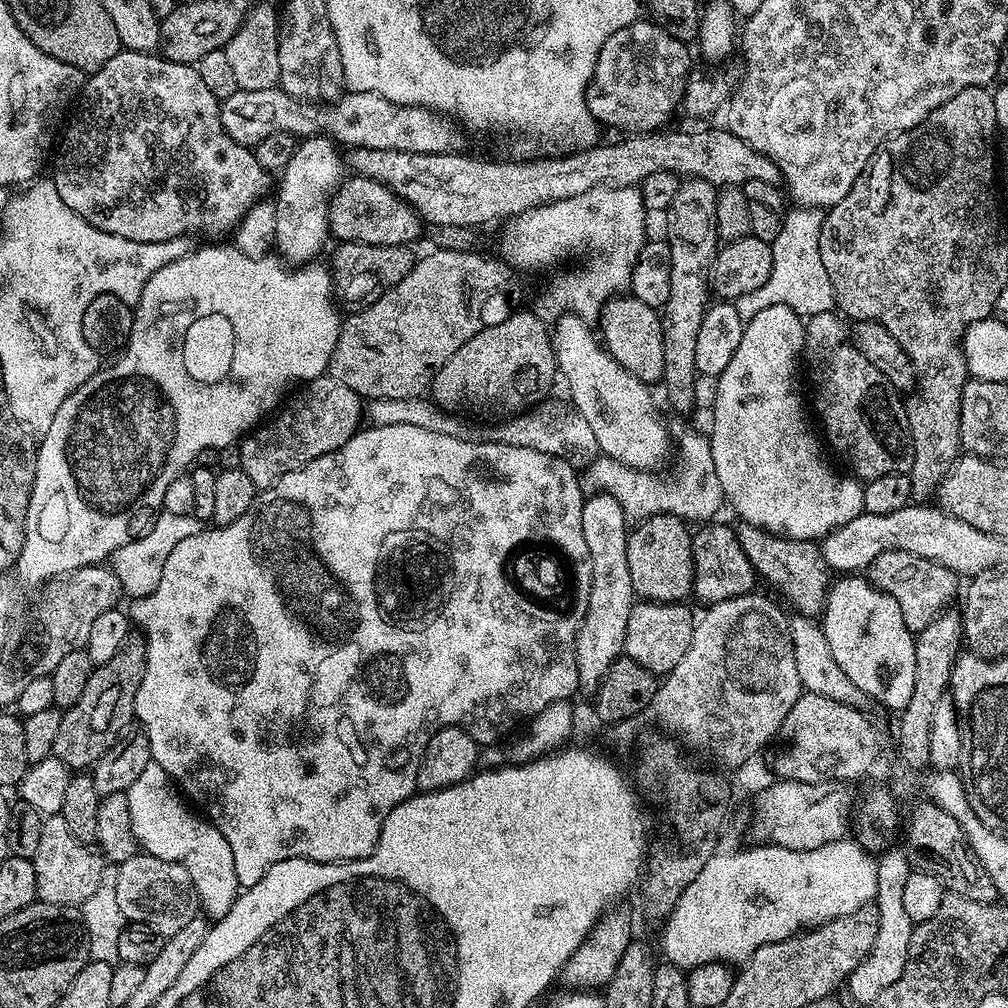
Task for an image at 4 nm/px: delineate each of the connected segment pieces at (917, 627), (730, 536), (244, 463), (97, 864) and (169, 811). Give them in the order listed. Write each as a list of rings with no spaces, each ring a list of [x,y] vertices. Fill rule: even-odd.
[[[887,552],[878,554],[874,562],[866,569],[867,579],[874,588],[880,588],[894,602],[898,602],[898,610],[902,610],[902,622],[914,634],[919,634],[935,616],[949,607],[948,599],[956,592],[958,577],[946,566],[938,566],[938,562],[930,562],[926,558],[918,558],[918,554],[909,552]]]
[[[704,522],[700,529],[692,532],[692,561],[694,562],[694,582],[692,590],[695,599],[700,599],[704,606],[725,602],[751,593],[758,584],[758,573],[752,567],[750,558],[742,550],[736,537],[736,528],[728,524]]]
[[[325,374],[303,385],[297,392],[300,393],[296,397],[293,395],[271,419],[251,429],[239,441],[240,468],[250,474],[250,482],[254,482],[257,490],[269,488],[275,480],[281,480],[295,468],[338,450],[362,427],[360,415],[365,415],[365,401],[350,390],[346,382],[338,382],[338,378]]]
[[[57,814],[43,817],[37,852],[31,858],[36,875],[36,894],[43,903],[67,908],[82,906],[86,898],[98,890],[106,864],[99,851],[92,849],[91,852],[88,848],[91,847],[70,830],[64,816]]]
[[[148,764],[127,793],[131,826],[137,845],[147,855],[186,866],[205,917],[219,918],[226,915],[242,891],[238,873],[234,871],[234,853],[230,850],[230,842],[222,838],[211,820],[200,814],[195,816],[184,805],[185,797],[168,777],[166,770],[162,770],[162,766]]]

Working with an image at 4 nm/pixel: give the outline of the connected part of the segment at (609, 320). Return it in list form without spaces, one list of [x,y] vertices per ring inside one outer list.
[[[631,294],[613,296],[607,300],[598,317],[599,335],[607,352],[625,367],[630,374],[634,374],[642,383],[655,386],[664,378],[664,326],[659,311],[646,302],[638,302],[638,298]]]

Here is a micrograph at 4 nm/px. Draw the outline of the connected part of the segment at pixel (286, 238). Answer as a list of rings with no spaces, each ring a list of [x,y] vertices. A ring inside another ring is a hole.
[[[310,136],[301,139],[294,150],[294,158],[290,158],[288,165],[278,176],[278,187],[274,192],[274,203],[276,206],[276,242],[275,251],[289,265],[303,266],[311,264],[317,259],[316,256],[324,248],[324,243],[330,240],[328,231],[328,202],[336,194],[336,189],[340,187],[346,176],[346,160],[341,149],[331,136]]]

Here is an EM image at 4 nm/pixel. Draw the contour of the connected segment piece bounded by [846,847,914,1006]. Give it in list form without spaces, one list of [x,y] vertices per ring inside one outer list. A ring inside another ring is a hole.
[[[889,847],[876,860],[878,870],[878,890],[875,905],[878,910],[878,935],[874,938],[874,946],[870,946],[870,954],[848,976],[846,989],[852,1000],[860,1006],[866,1006],[886,990],[886,986],[894,986],[898,978],[902,978],[902,970],[906,970],[906,958],[910,950],[913,923],[910,914],[906,914],[902,903],[902,893],[906,887],[906,878],[914,869],[908,861],[905,849]]]

